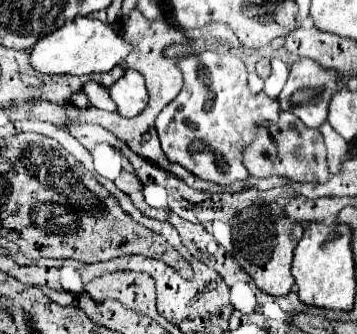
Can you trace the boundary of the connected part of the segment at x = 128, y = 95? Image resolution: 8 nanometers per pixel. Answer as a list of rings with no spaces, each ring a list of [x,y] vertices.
[[[126,70],[126,74],[110,88],[110,96],[118,106],[118,114],[132,118],[140,114],[148,104],[148,90],[144,76],[136,70]]]

